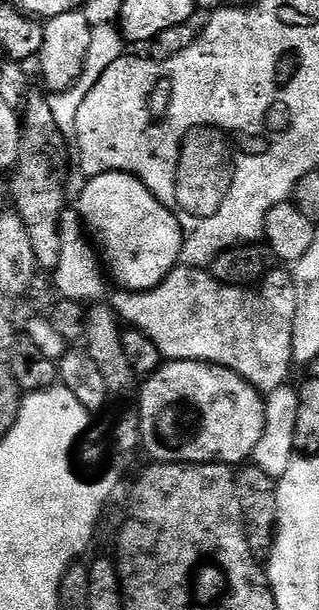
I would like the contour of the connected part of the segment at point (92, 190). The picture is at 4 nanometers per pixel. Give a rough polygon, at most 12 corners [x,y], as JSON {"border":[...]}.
{"border":[[94,174],[78,211],[125,290],[153,290],[184,231],[145,182]]}

